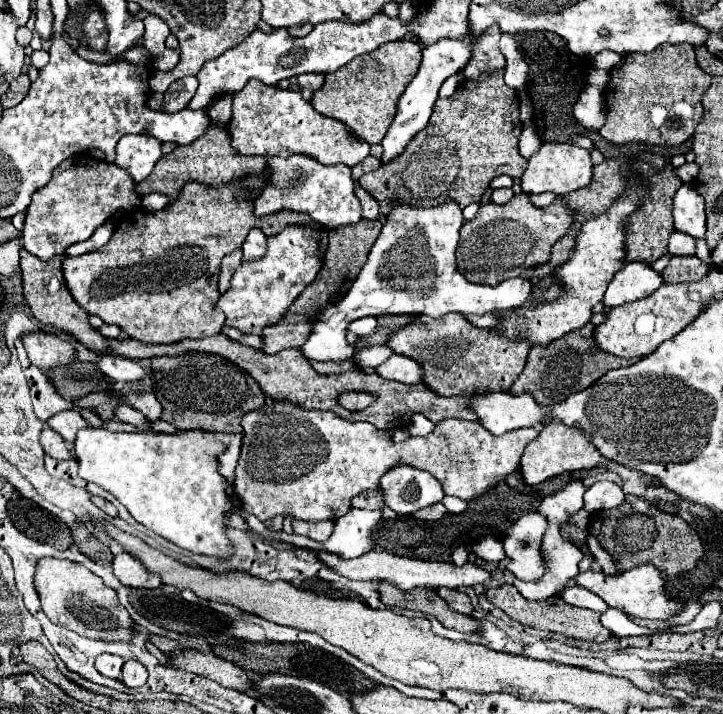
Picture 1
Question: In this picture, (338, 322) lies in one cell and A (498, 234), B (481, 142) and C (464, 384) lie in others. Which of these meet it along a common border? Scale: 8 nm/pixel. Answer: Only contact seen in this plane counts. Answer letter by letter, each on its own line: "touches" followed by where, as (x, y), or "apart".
A: touches (464, 275)
B: touches (423, 207)
C: touches (441, 315)

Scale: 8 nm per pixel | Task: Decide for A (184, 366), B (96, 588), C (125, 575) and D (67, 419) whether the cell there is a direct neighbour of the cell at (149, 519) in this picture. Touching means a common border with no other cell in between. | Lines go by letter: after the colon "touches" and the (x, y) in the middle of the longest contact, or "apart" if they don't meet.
A: touches (197, 429)
B: apart
C: apart
D: touches (76, 434)

